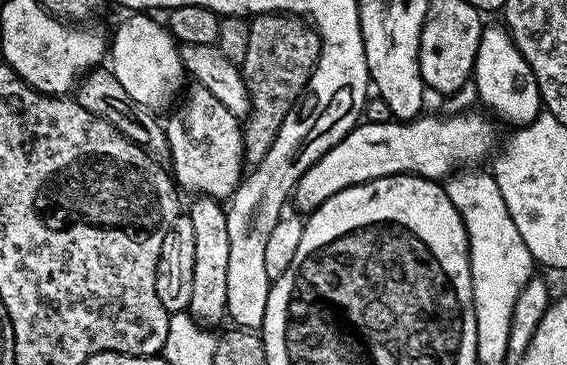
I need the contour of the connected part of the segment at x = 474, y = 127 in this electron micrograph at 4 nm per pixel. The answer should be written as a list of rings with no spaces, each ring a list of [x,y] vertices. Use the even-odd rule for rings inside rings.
[[[456,111],[452,117],[420,117],[417,121],[408,121],[403,125],[397,119],[387,122],[370,122],[365,120],[357,124],[356,128],[348,132],[336,146],[322,159],[312,164],[310,181],[312,177],[312,202],[313,206],[321,205],[338,191],[348,189],[351,185],[361,185],[379,177],[393,177],[395,173],[410,173],[417,177],[429,179],[444,179],[453,171],[461,167],[472,167],[475,161],[480,161],[492,149],[496,141],[496,133],[492,125],[477,111]]]

